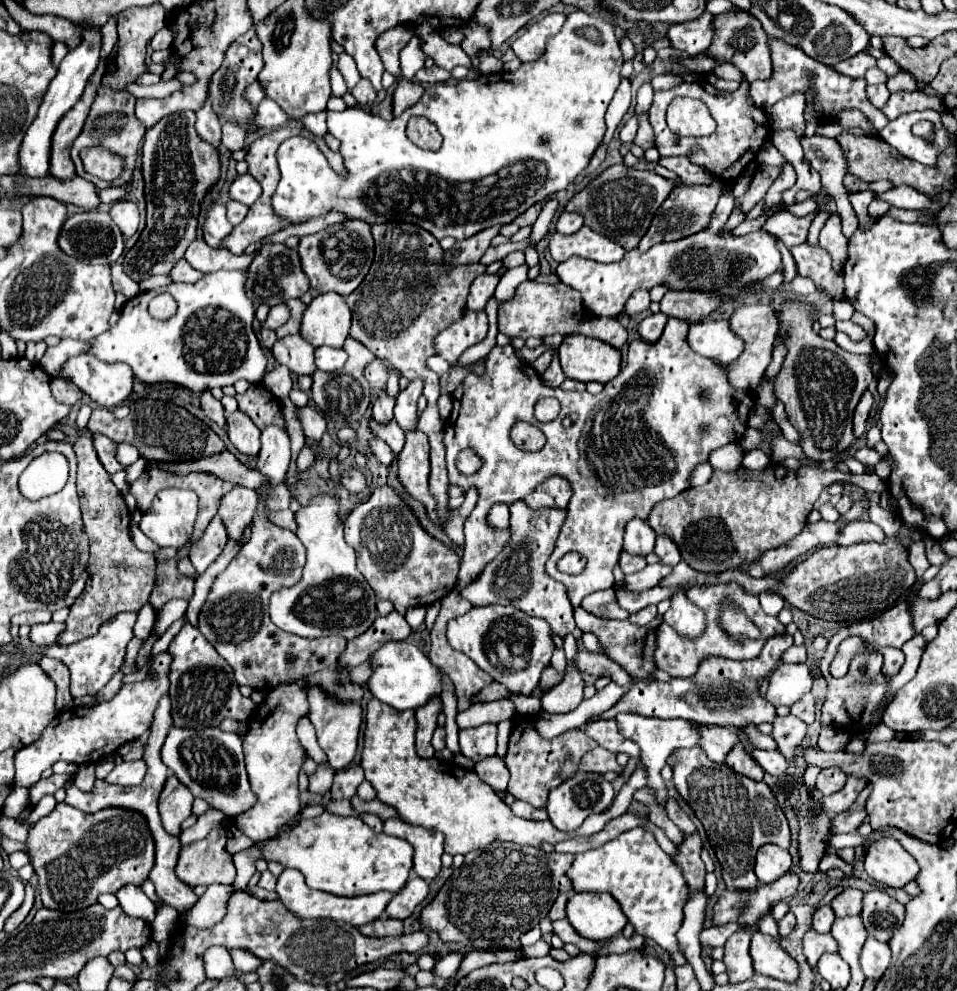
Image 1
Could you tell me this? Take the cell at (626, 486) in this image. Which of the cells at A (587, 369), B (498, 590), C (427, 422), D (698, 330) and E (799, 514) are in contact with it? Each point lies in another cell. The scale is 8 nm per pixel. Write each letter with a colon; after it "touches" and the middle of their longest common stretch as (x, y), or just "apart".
A: touches (613, 377)
B: touches (550, 556)
C: touches (445, 455)
D: touches (694, 350)
E: touches (665, 499)

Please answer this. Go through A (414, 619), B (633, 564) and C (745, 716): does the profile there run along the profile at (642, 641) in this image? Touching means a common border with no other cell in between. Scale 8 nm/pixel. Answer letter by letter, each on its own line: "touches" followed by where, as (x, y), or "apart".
A: apart
B: apart
C: touches (643, 679)

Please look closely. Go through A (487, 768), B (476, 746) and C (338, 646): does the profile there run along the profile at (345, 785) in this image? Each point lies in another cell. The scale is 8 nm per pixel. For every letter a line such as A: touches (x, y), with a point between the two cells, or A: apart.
A: apart
B: apart
C: apart

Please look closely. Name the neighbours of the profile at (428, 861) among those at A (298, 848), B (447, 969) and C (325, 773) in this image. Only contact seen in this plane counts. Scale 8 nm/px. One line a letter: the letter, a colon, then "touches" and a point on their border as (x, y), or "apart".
A: touches (408, 843)
B: apart
C: apart

